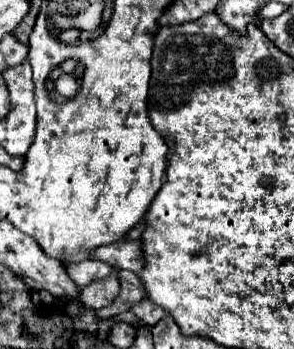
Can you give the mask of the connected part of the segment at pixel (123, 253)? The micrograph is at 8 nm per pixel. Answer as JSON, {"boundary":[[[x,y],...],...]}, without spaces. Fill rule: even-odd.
{"boundary":[[[117,241],[109,245],[101,245],[95,251],[91,251],[91,259],[105,261],[119,269],[129,269],[133,273],[139,273],[141,265],[141,241]]]}

